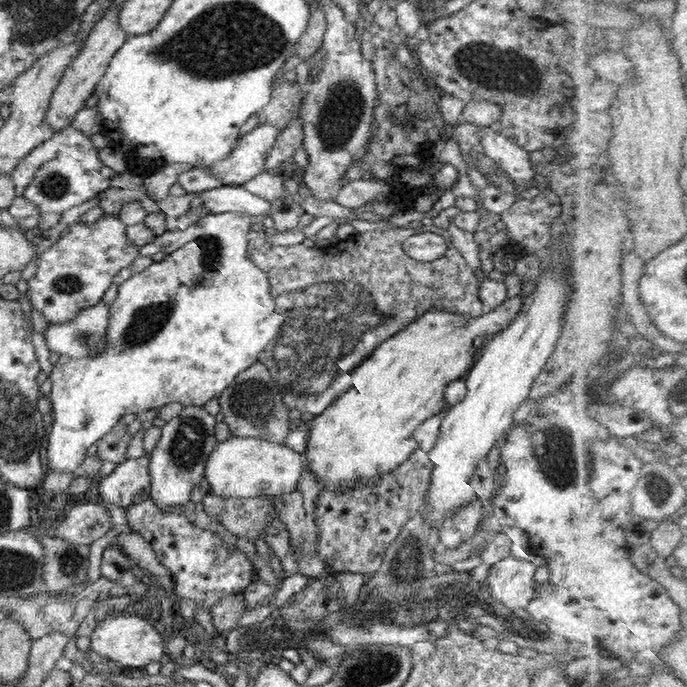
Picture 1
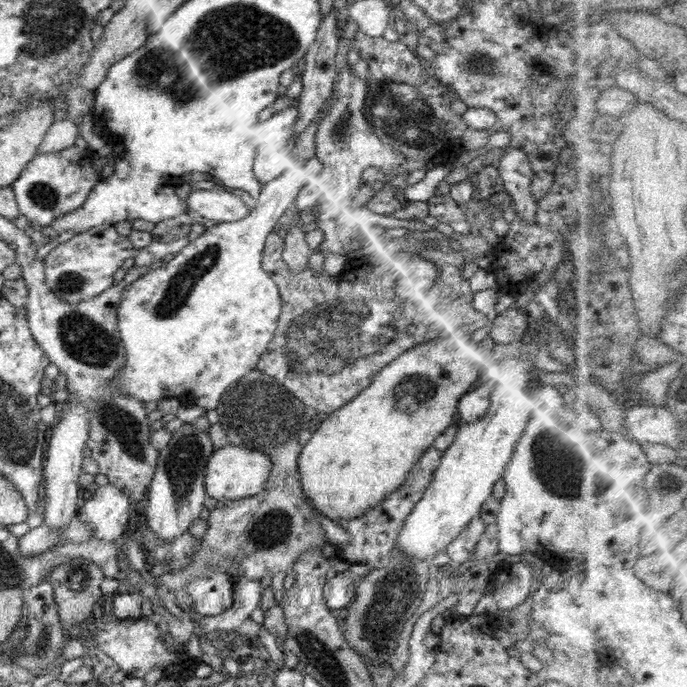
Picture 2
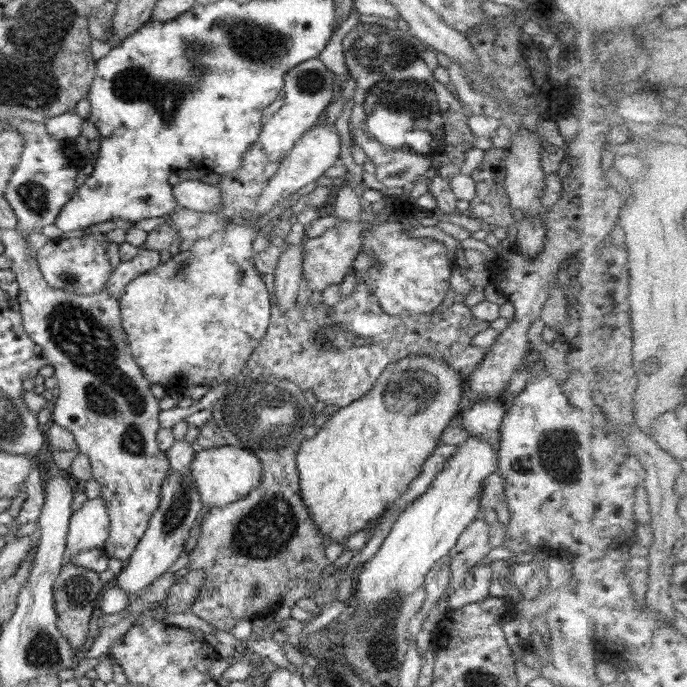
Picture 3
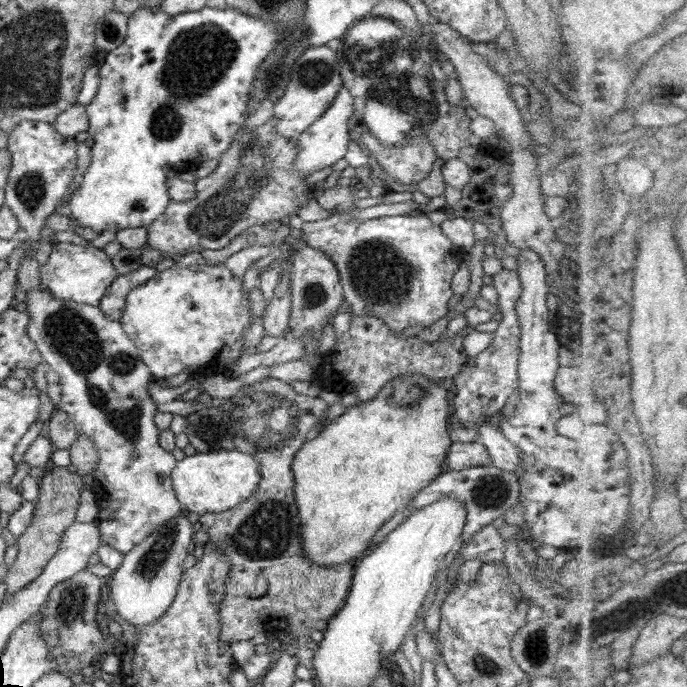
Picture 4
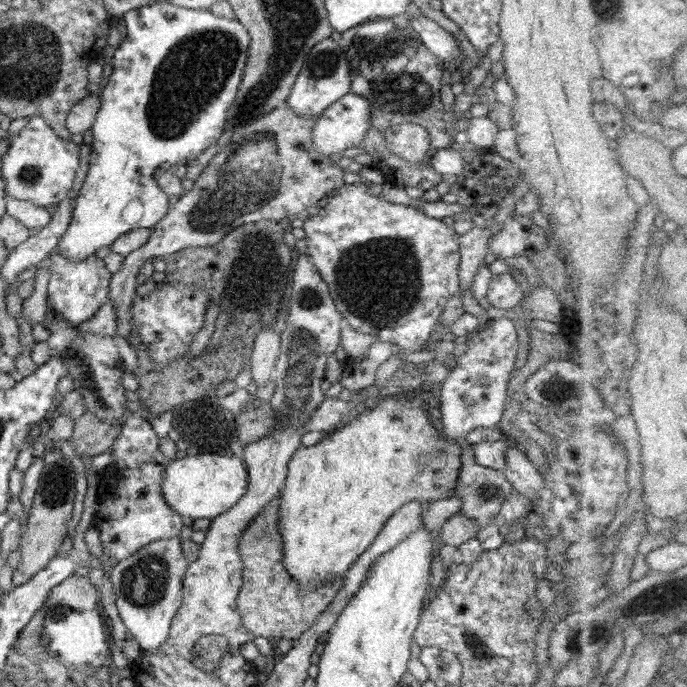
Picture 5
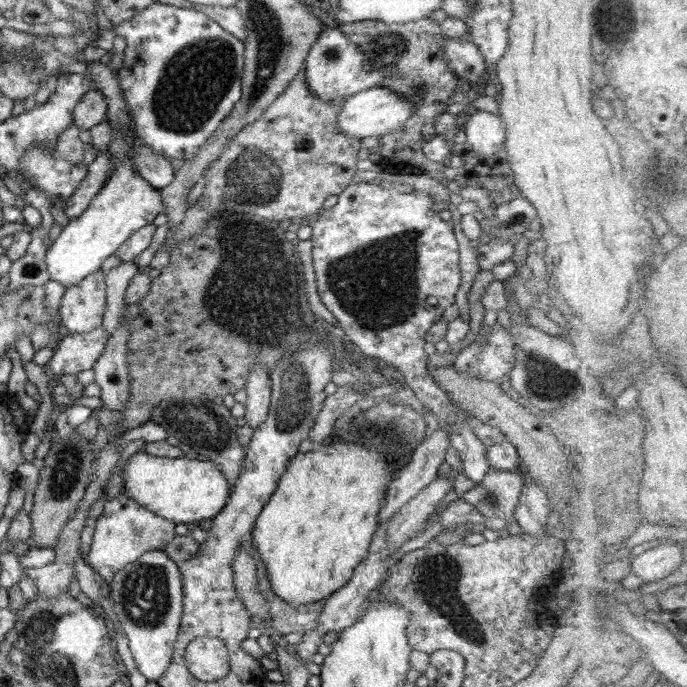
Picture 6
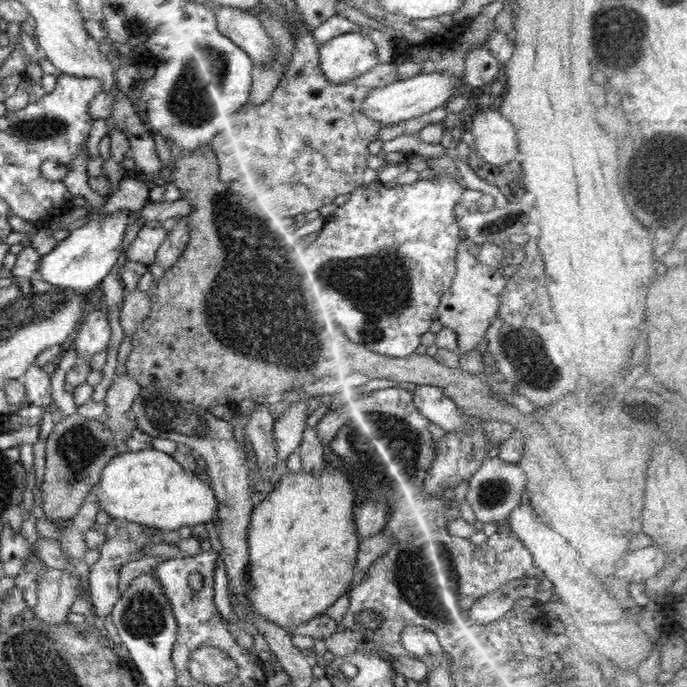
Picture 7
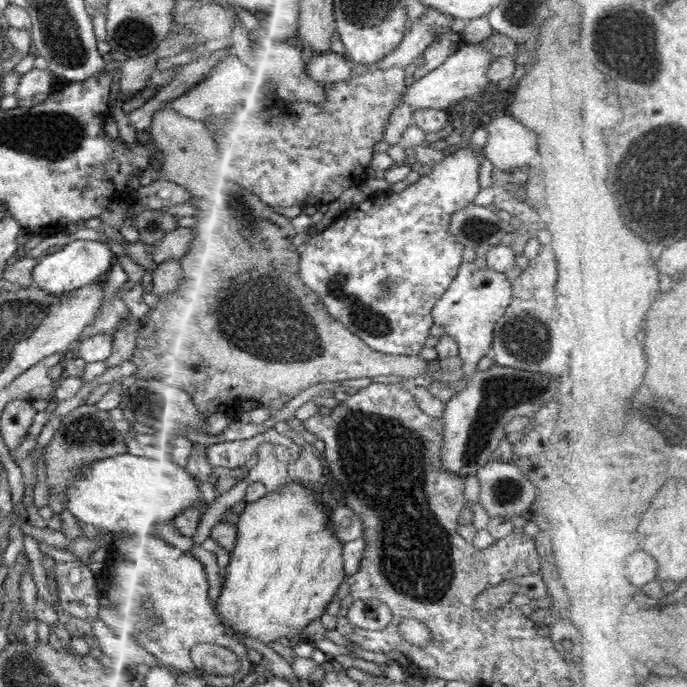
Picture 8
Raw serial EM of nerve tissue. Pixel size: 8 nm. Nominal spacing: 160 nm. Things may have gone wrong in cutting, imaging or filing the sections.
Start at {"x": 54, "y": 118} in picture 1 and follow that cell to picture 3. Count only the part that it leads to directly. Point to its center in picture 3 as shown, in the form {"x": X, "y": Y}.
{"x": 137, "y": 3}

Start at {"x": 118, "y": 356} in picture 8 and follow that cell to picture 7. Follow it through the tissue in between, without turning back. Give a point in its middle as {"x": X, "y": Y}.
{"x": 136, "y": 307}

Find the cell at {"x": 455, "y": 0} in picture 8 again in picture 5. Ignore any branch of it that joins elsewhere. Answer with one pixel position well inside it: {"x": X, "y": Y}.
{"x": 348, "y": 6}

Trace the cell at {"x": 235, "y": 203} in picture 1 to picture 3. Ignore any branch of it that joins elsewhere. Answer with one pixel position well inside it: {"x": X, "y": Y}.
{"x": 197, "y": 196}

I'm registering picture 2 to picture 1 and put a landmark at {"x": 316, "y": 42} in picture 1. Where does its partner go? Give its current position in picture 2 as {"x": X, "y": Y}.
{"x": 317, "y": 42}

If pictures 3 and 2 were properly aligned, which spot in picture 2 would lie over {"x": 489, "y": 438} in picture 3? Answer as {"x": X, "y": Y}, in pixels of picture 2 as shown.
{"x": 493, "y": 442}

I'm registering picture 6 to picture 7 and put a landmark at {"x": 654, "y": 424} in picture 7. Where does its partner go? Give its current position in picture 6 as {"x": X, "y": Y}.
{"x": 656, "y": 427}

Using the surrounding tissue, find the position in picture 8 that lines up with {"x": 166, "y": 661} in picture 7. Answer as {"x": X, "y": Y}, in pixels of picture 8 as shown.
{"x": 165, "y": 653}

